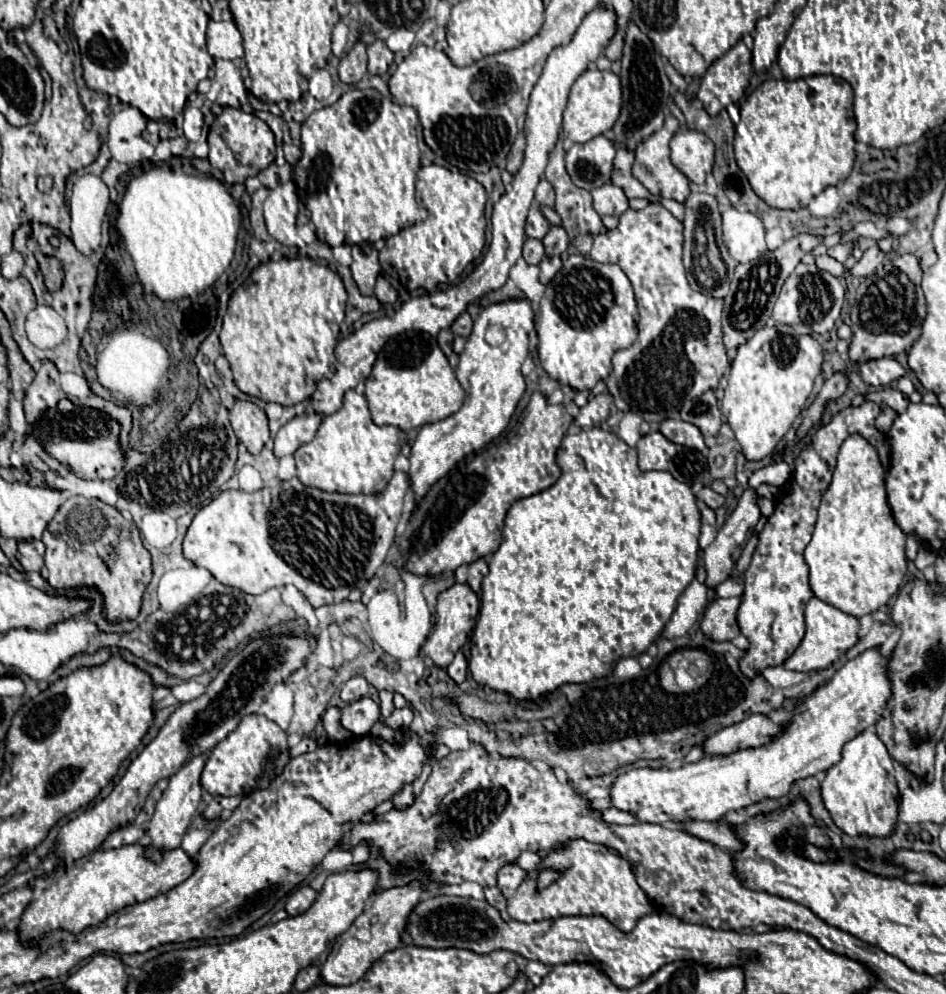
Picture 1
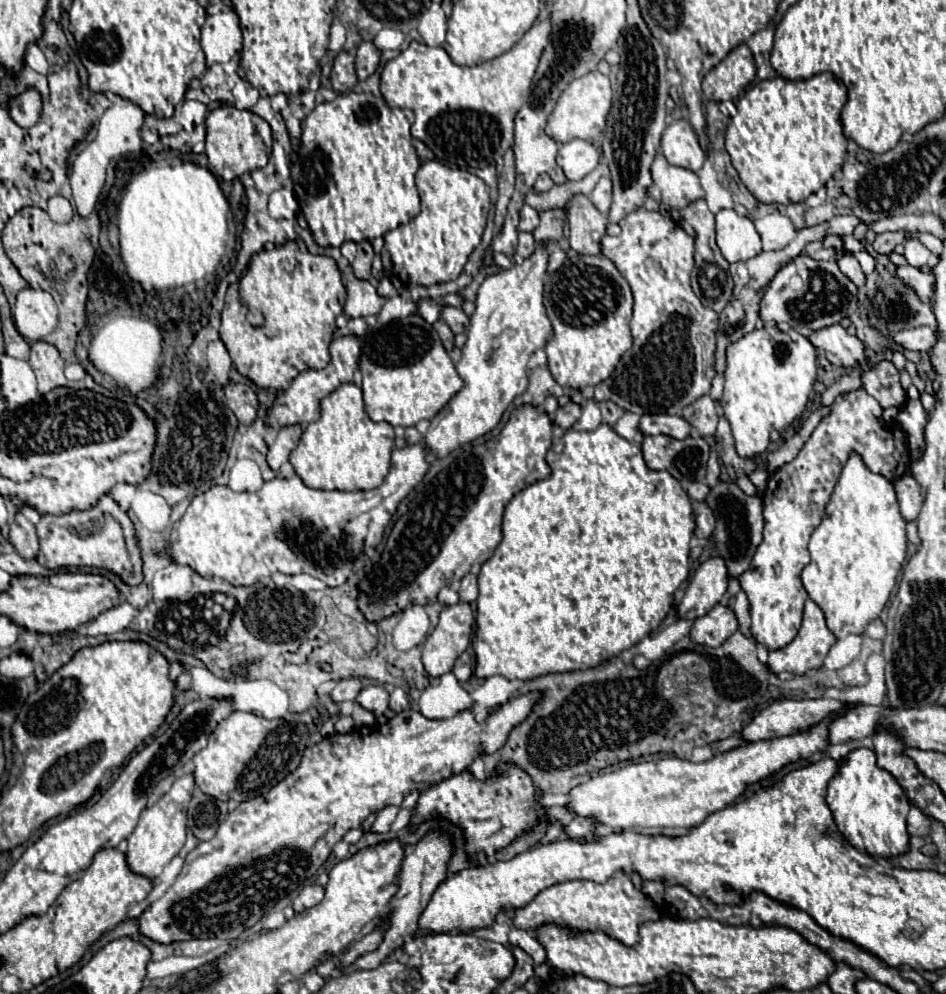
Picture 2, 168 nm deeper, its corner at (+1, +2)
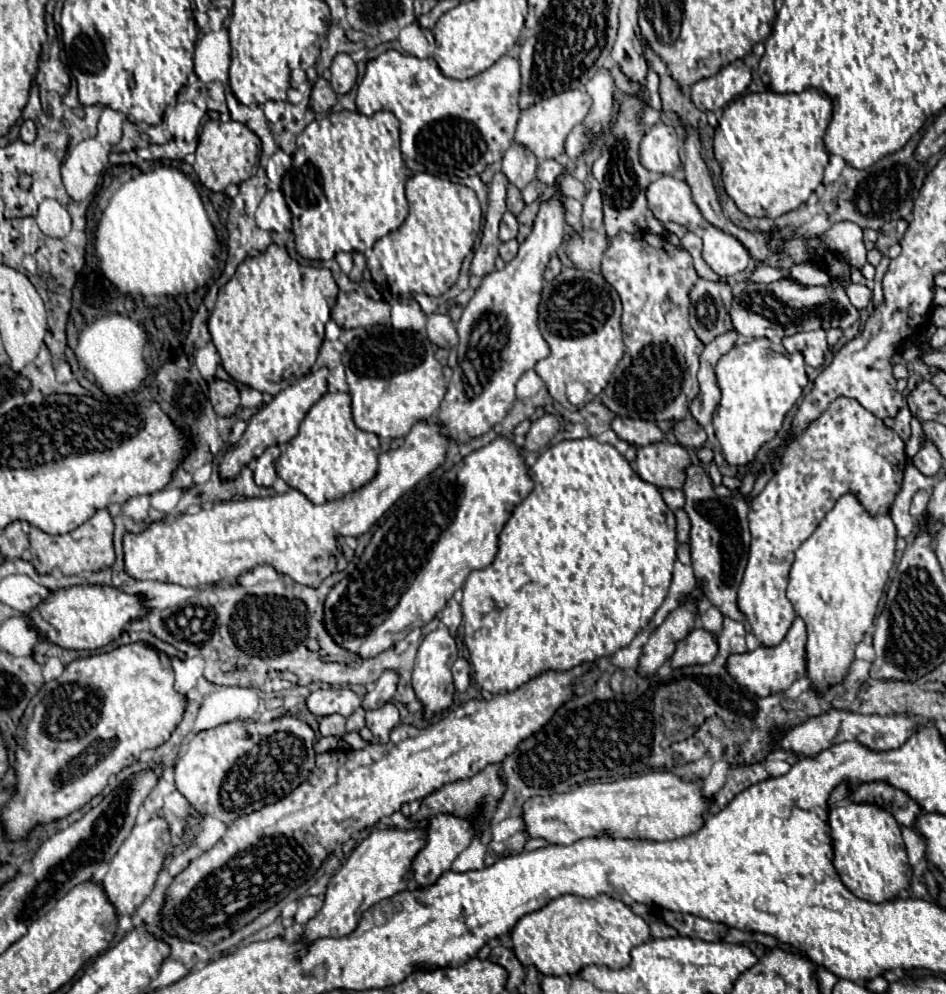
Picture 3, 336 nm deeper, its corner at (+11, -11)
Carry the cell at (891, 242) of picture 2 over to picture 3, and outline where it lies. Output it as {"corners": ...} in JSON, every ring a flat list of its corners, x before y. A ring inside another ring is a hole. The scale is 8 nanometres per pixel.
{"corners":[[896,219,892,223,886,223,882,229,880,229,880,237,876,241,876,249,880,253,888,253,888,247,894,245,894,243,900,243,904,233,908,229,908,223,902,221,902,219]]}

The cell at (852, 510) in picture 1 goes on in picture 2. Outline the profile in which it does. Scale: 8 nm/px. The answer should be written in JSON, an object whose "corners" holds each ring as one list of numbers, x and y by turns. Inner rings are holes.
{"corners":[[850,454,832,492,830,504,826,506,826,516,810,536,810,564,802,570,802,584,808,596,822,608,826,616,826,626,836,636,836,640,842,640,848,634,864,634,866,626,880,616,892,588,896,586,896,578,906,558,908,540,904,528,906,520,900,514,892,482,888,482,880,474,870,472,858,454]]}

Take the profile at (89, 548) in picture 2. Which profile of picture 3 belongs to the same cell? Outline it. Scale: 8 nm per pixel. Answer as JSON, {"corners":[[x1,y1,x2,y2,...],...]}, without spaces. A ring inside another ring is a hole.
{"corners":[[100,509,94,513,92,519,88,519,78,529,66,533,66,535,48,535,40,531,38,527,30,527,30,561,36,567,40,575,52,573,54,569,60,569,64,575,80,575,82,571,104,571,114,565,116,553,114,553,114,523,106,509]]}

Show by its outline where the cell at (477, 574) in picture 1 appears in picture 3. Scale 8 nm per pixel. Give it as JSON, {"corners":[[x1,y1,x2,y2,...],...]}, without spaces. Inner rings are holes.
{"corners":[[450,599,450,601,446,603,446,607,444,607,444,611,442,611,442,623,444,623,452,633,456,633,458,625,462,623,462,607,460,607,460,603,458,603,456,599]]}

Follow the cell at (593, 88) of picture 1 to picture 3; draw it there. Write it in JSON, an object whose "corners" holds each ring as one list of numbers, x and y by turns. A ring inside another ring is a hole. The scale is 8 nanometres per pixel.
{"corners":[[570,89,570,91,564,91,560,95,554,95,554,97,548,97,548,99,542,99,540,103,524,109,520,113,520,121,518,121,518,127,516,127,516,141,526,145,528,149,532,149,532,153,544,161,544,159,558,159,566,153,566,137,568,133,580,125,588,111,592,107,592,97,586,93,586,91,580,91,580,89]]}

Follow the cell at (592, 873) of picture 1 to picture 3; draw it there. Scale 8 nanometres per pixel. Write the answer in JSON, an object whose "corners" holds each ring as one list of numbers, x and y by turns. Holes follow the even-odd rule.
{"corners":[[562,895,552,899,542,909,524,915,512,929,512,949,522,965,534,965,544,975,576,975,586,965,606,965,610,969,620,969,630,963,630,949,646,943,650,939,650,929,642,917,630,911,618,899,602,895,600,899,582,899,576,895]]}

